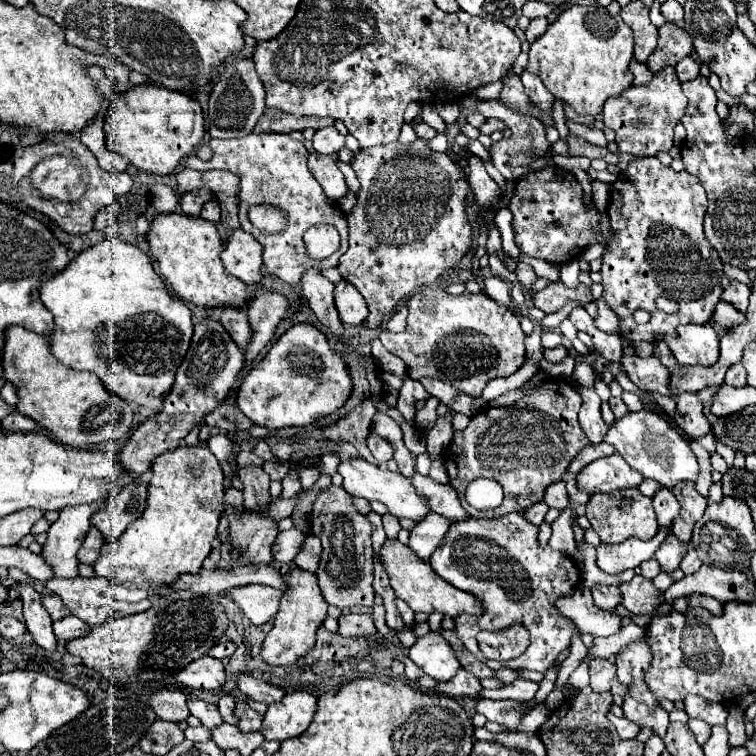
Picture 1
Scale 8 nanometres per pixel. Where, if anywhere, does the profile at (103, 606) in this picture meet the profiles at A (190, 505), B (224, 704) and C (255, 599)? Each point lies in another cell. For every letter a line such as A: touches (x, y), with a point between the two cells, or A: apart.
A: touches (105, 578)
B: apart
C: apart

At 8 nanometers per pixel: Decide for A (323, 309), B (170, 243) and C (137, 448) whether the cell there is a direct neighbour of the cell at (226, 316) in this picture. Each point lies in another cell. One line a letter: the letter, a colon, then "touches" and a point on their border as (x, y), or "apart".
A: apart
B: touches (236, 308)
C: touches (228, 334)

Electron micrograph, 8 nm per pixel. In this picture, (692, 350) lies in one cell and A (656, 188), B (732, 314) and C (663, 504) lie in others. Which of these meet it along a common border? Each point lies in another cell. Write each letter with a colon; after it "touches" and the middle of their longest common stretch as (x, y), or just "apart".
A: touches (683, 324)
B: touches (714, 327)
C: apart

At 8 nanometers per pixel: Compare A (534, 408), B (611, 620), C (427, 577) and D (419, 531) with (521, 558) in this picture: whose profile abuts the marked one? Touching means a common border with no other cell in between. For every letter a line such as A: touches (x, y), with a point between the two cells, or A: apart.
A: touches (510, 513)
B: touches (562, 612)
C: touches (458, 589)
D: touches (440, 541)

